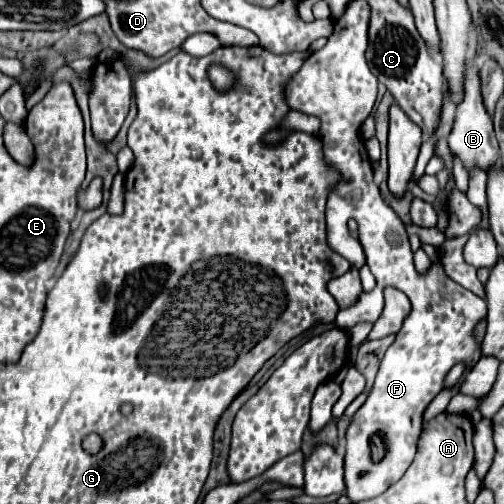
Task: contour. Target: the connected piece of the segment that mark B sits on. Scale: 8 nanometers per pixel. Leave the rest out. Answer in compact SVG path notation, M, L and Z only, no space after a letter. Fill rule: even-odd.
M470 52L470 58L466 62L464 94L462 94L460 104L456 104L456 116L454 116L450 136L448 136L448 146L452 152L460 156L466 170L470 170L474 164L480 166L482 170L488 170L488 166L492 166L500 158L498 142L496 142L494 128L492 128L492 116L488 114L488 110L484 110L484 100L480 94L480 74L476 68L476 52Z

